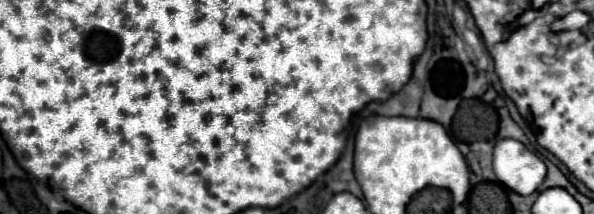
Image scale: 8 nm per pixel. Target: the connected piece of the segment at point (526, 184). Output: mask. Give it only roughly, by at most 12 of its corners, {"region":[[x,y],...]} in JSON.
{"region":[[515,139],[497,141],[493,171],[505,187],[531,195],[545,163]]}

